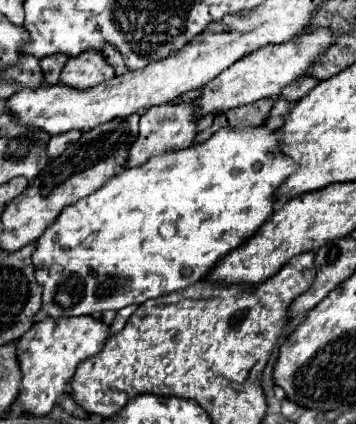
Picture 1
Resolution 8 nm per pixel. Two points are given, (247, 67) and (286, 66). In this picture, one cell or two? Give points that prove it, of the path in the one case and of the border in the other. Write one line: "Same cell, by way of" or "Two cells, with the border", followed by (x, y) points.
Same cell, by way of (269, 66)

